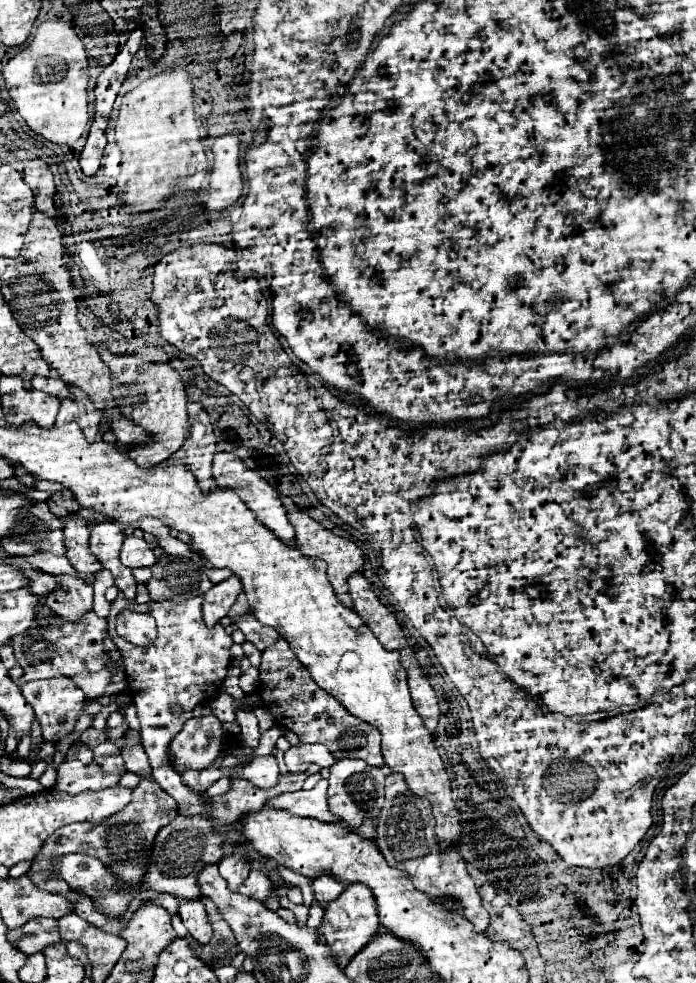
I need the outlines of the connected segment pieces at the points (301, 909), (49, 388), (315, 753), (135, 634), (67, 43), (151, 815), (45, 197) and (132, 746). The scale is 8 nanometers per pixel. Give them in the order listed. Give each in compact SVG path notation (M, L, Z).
M286 896L280 898L280 904L284 904L284 908L288 908L288 910L292 910L292 912L296 914L296 918L298 918L298 926L304 926L304 924L306 924L308 908L306 908L304 904L294 904L294 902L290 902Z
M36 376L32 380L32 386L34 386L34 390L42 390L42 392L48 392L48 394L58 396L58 398L72 398L68 386L60 378L56 378L56 376L50 376L50 378Z
M296 744L284 754L286 766L290 772L306 772L312 764L318 764L320 768L328 768L336 762L336 758L326 750L322 744Z
M122 610L116 620L116 630L124 640L138 646L148 646L156 638L156 622L150 614Z
M42 22L36 30L34 40L4 66L6 88L18 108L18 114L26 120L28 128L54 144L66 144L66 146L72 146L82 138L86 124L90 120L88 92L86 92L88 78L90 74L88 74L86 50L78 34L66 22Z
M142 778L140 786L132 790L132 802L124 810L114 814L110 822L102 822L102 826L90 826L88 822L82 822L82 824L78 822L78 824L58 828L44 842L40 854L78 852L78 854L96 856L102 862L106 862L106 866L110 866L110 870L114 870L114 874L118 874L122 882L126 884L138 882L138 878L146 870L146 858L150 858L150 846L154 842L156 832L162 826L166 826L166 822L174 820L176 814L178 814L176 800L170 794L166 794L154 780Z
M30 160L30 162L26 162L24 182L34 192L34 204L32 204L34 212L44 212L50 218L58 218L56 204L54 204L56 186L54 186L54 180L52 180L50 166L46 166L44 160Z
M128 730L126 732L126 748L122 750L122 758L124 758L124 764L126 764L126 770L128 772L134 772L134 774L142 774L142 776L150 776L152 774L152 766L146 758L146 752L142 750L142 746L138 744L140 740L140 734L134 732L134 730Z

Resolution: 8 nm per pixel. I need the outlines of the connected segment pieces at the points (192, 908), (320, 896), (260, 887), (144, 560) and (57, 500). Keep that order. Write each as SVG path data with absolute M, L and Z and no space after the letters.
M180 902L180 912L178 914L180 914L184 926L188 928L190 936L196 942L200 942L202 946L210 942L212 926L208 922L204 902Z
M326 876L312 880L312 888L314 888L314 894L316 894L316 902L318 902L320 906L330 904L330 902L336 900L336 898L342 894L342 890L344 890L342 884L338 884L338 882L334 882L334 878L326 878Z
M252 870L250 876L242 882L242 886L238 888L238 892L250 896L250 898L256 898L260 902L264 902L270 894L270 888L272 888L272 882L270 878L264 874L264 872L258 872L258 870Z
M126 536L124 544L122 544L120 560L128 568L142 568L142 566L150 568L156 562L156 556L154 556L154 550L150 548L150 544L144 538Z
M62 490L62 492L56 492L50 500L48 500L48 506L50 510L58 516L58 518L66 518L66 514L74 514L74 512L80 512L82 506L76 502L74 494L70 490Z

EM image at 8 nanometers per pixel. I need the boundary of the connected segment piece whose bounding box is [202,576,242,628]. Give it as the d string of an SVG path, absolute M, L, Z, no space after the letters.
M232 576L220 584L216 584L212 590L204 594L202 602L202 618L208 628L218 624L224 616L228 616L232 604L236 602L236 596L242 592L242 582L238 576Z

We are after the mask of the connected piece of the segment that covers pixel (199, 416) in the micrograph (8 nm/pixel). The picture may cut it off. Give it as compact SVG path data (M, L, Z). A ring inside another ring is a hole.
M188 404L188 424L190 432L184 442L184 446L172 456L174 460L180 460L196 480L208 480L212 478L212 458L216 452L216 436L210 424L208 414L200 404Z

